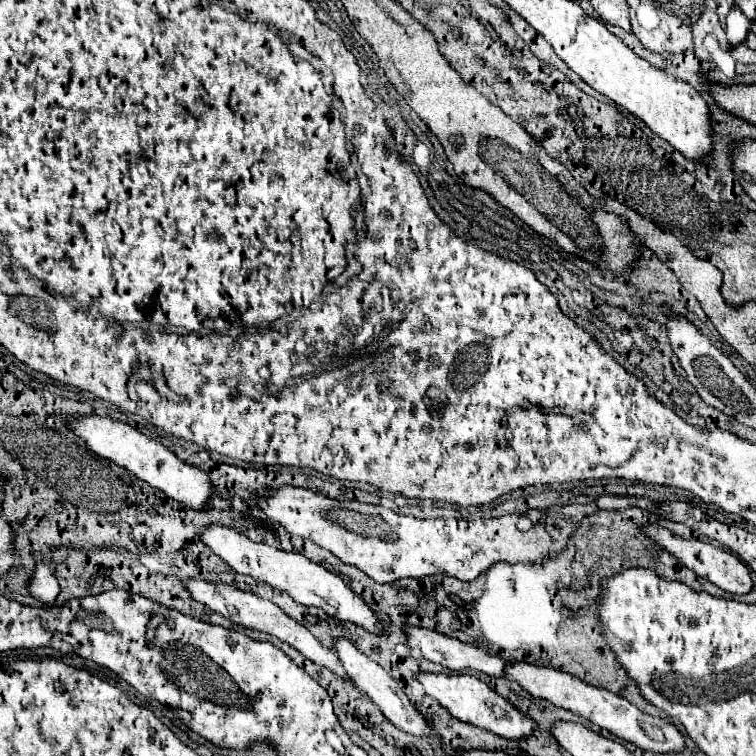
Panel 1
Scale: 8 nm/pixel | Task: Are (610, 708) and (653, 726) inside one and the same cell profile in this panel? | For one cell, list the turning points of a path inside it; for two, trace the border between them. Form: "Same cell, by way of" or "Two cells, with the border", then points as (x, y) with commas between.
Same cell, by way of (634, 714)

